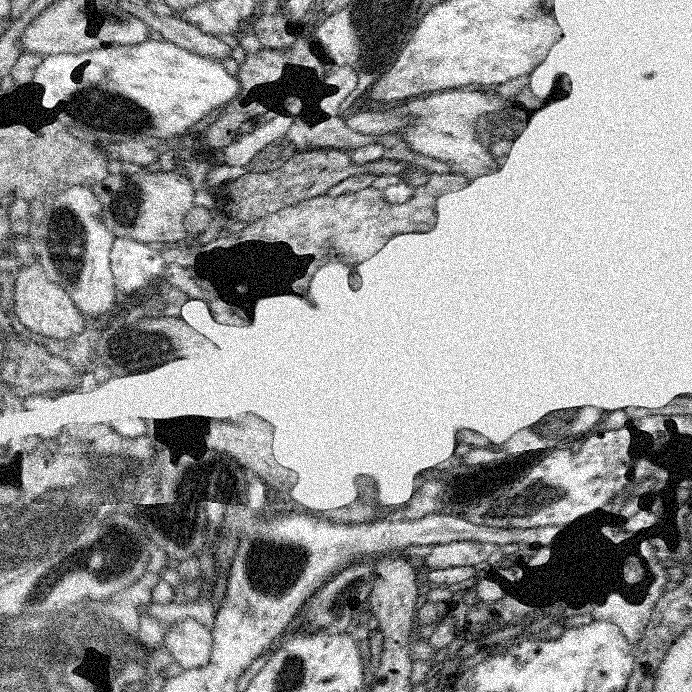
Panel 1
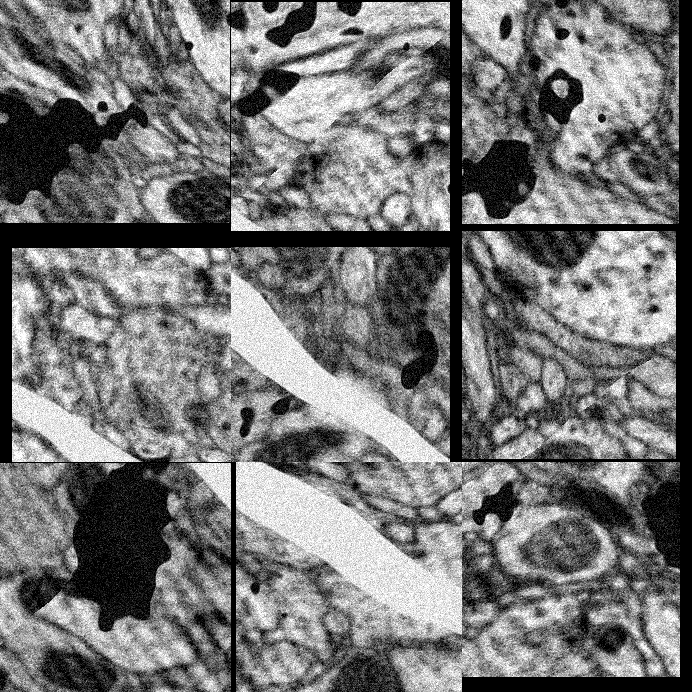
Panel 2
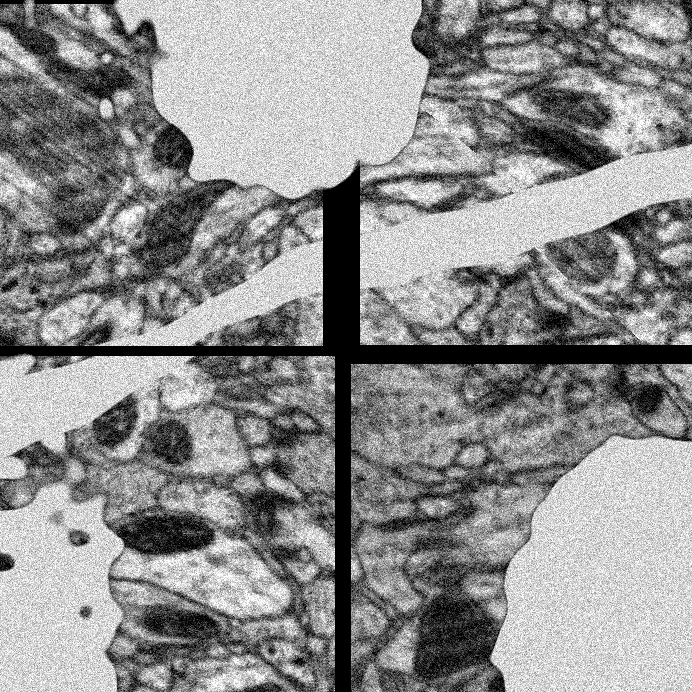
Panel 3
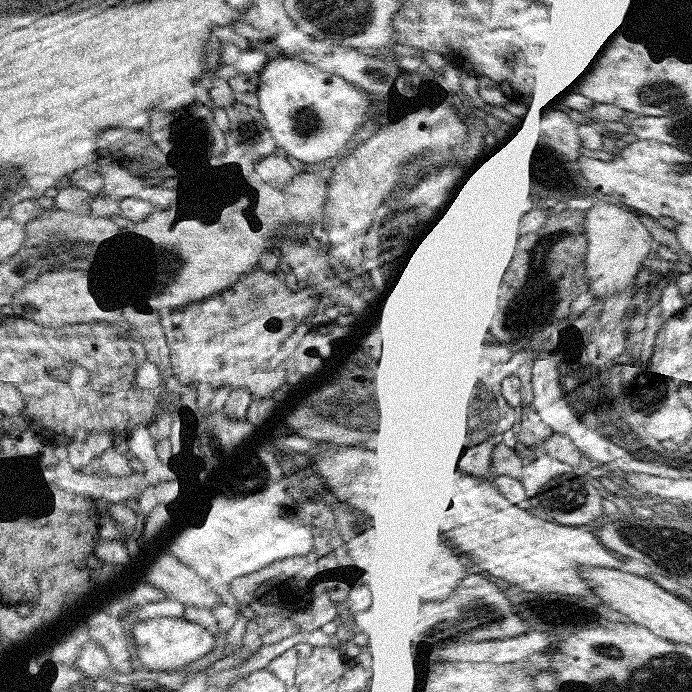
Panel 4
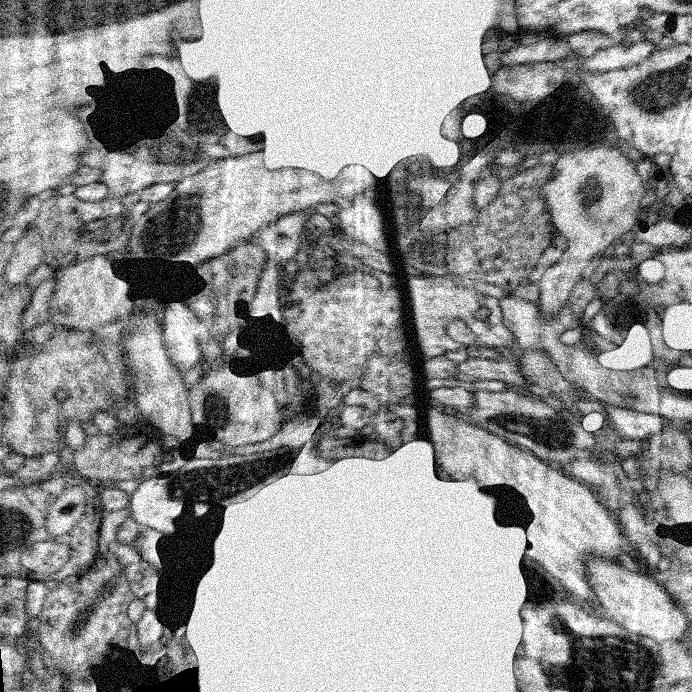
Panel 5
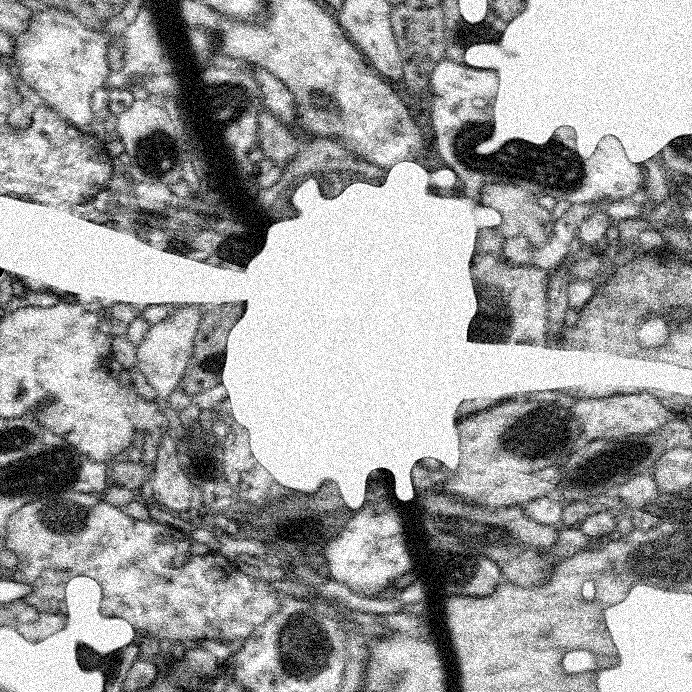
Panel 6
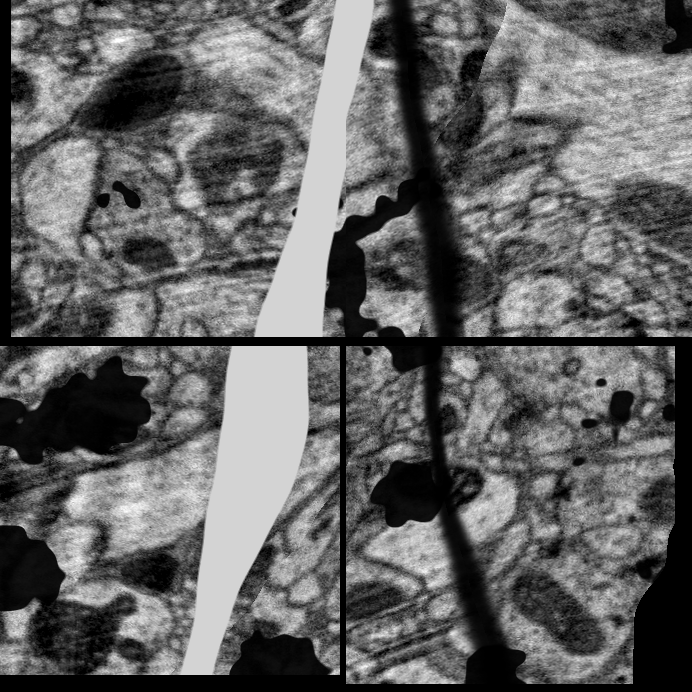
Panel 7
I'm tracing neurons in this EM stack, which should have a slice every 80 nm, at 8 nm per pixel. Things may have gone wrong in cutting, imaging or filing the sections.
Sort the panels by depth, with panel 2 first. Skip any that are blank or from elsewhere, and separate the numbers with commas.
2, 3, 1, 5, 7, 4, 6

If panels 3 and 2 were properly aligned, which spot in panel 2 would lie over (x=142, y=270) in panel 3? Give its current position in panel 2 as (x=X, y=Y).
(x=379, y=360)

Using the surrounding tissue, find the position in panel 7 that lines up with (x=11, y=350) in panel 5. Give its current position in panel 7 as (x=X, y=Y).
(x=623, y=319)

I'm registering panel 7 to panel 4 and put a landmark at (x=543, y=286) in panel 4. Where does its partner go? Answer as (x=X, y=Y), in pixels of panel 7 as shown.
(x=127, y=225)

